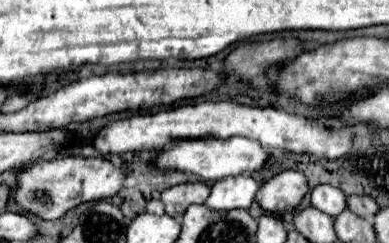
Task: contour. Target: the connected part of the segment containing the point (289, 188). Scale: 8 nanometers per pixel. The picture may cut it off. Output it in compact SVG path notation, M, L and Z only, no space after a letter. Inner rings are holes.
M283 171L261 185L257 193L259 205L275 215L283 215L299 207L301 199L309 191L307 179L301 171Z

